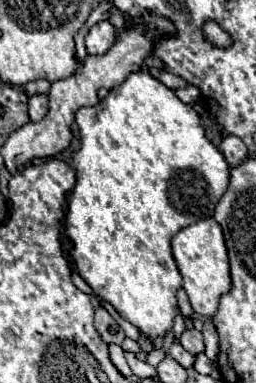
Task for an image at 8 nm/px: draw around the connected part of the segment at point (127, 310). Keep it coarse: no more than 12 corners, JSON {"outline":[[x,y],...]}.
{"outline":[[131,73],[75,121],[65,243],[139,329],[179,313],[171,237],[229,165],[185,105]]}

